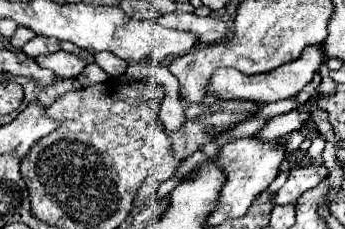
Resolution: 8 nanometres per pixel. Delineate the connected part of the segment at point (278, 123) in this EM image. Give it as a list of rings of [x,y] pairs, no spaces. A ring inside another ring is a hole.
[[[307,102],[303,104],[303,110],[291,110],[289,114],[271,118],[269,124],[257,136],[271,140],[275,138],[275,132],[299,132],[305,128],[305,124],[309,124],[309,118],[311,118],[311,108]]]

